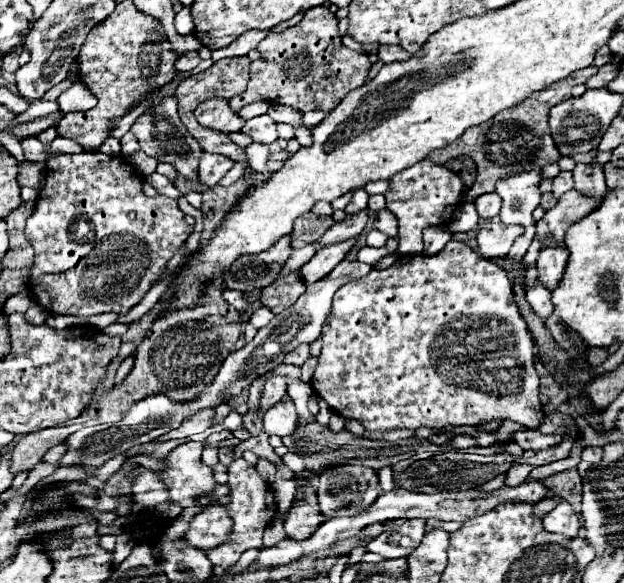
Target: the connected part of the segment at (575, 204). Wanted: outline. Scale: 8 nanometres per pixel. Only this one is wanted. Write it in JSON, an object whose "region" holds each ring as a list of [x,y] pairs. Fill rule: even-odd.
{"region":[[[577,189],[567,191],[559,203],[545,213],[541,221],[537,221],[537,235],[541,241],[551,235],[559,245],[563,245],[563,237],[571,225],[575,225],[579,219],[589,215],[593,209],[597,209],[601,201],[593,201],[593,197],[585,197],[583,193],[577,193]]]}

